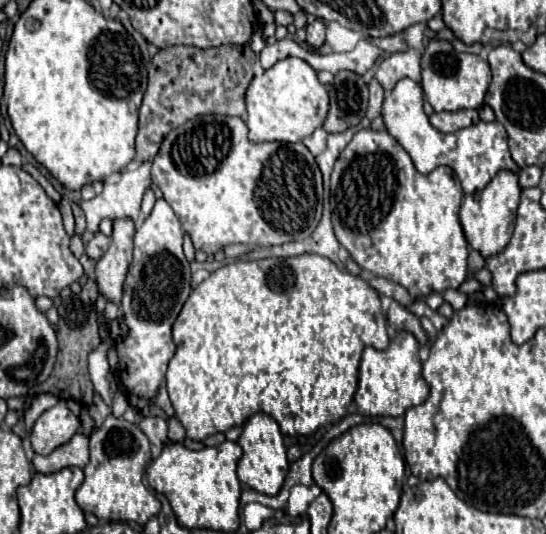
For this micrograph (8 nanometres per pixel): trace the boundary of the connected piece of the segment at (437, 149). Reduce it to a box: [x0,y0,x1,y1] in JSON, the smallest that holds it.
[383,78,521,194]

